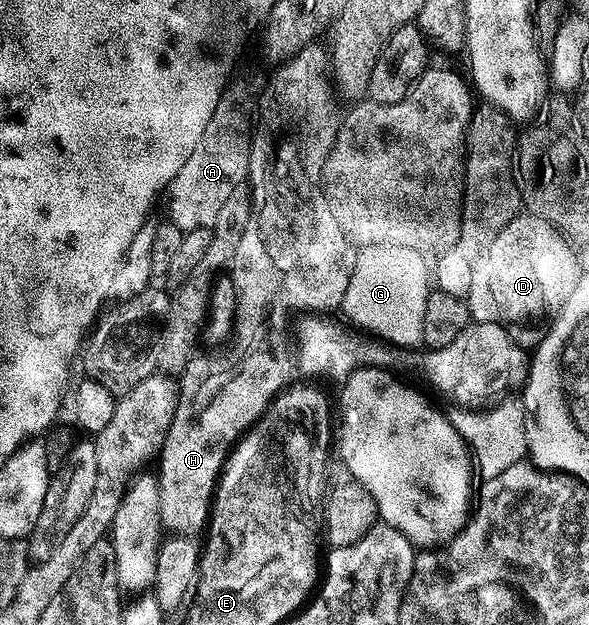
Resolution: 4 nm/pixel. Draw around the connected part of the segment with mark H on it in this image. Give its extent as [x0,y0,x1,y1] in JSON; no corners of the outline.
[156,349,288,537]

